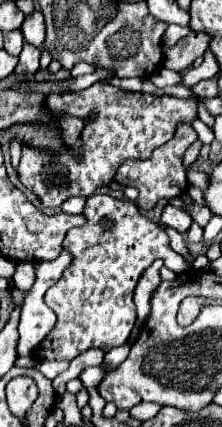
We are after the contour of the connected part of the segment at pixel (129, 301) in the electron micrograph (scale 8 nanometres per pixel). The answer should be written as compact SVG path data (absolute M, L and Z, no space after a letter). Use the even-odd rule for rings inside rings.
M93 194L87 198L83 214L87 224L67 232L63 240L63 246L73 254L73 264L45 294L47 306L57 314L57 324L47 336L47 348L53 360L71 362L89 348L109 352L127 342L137 318L133 290L141 272L155 258L165 258L167 268L177 274L191 268L189 262L169 246L165 230L161 230L151 218L141 216L135 204L107 194ZM101 218L115 220L115 228L103 230L99 226Z

